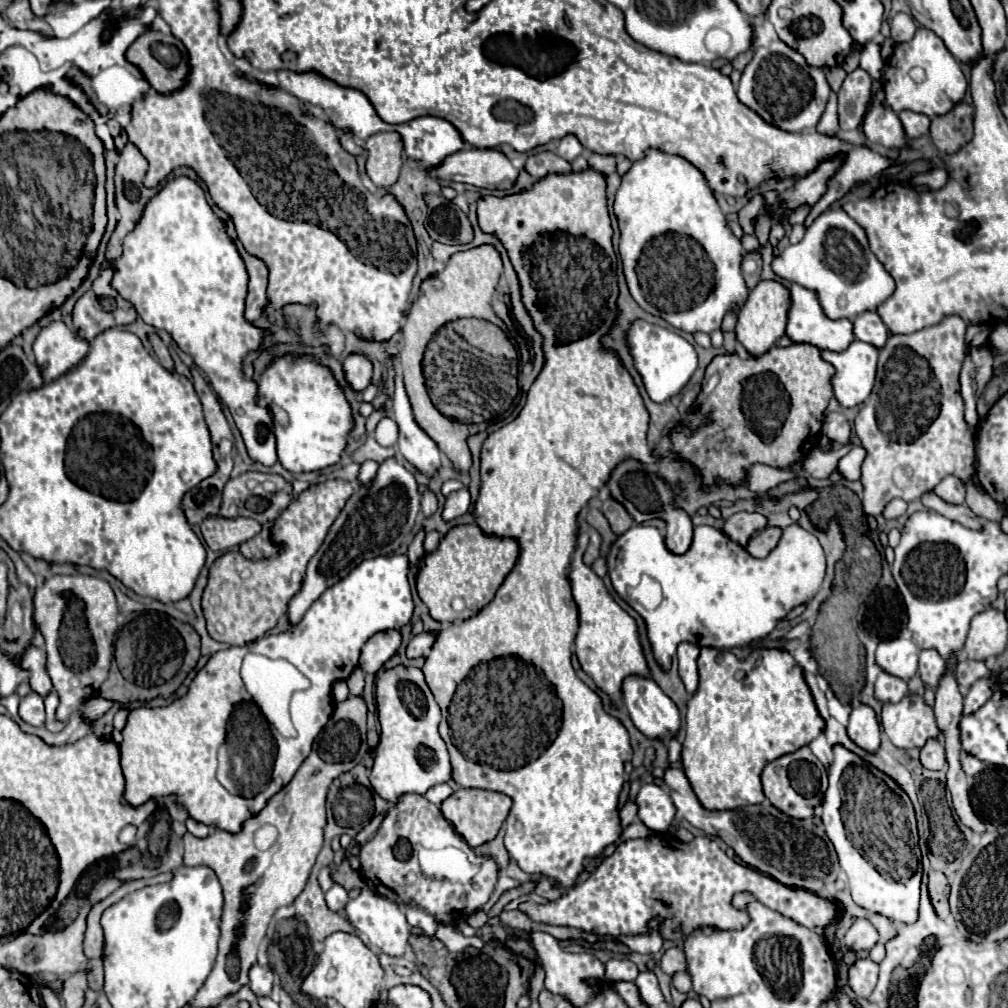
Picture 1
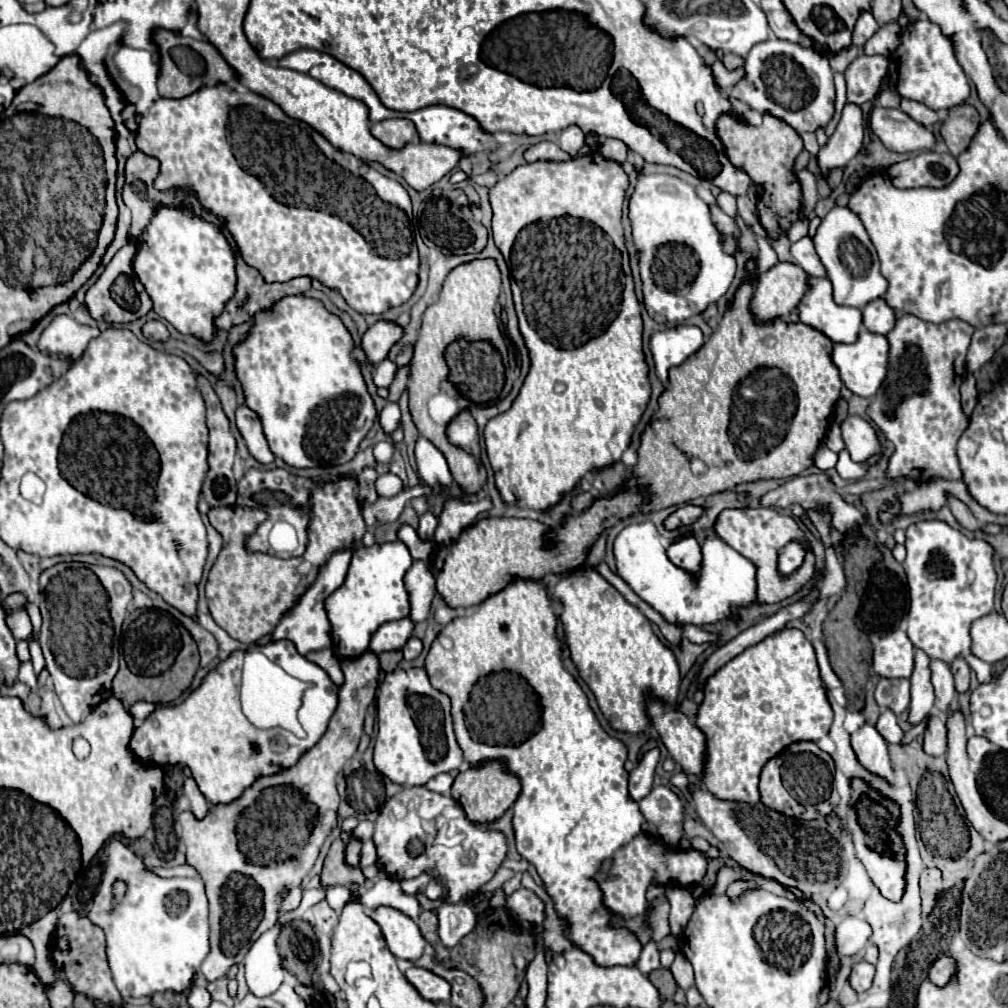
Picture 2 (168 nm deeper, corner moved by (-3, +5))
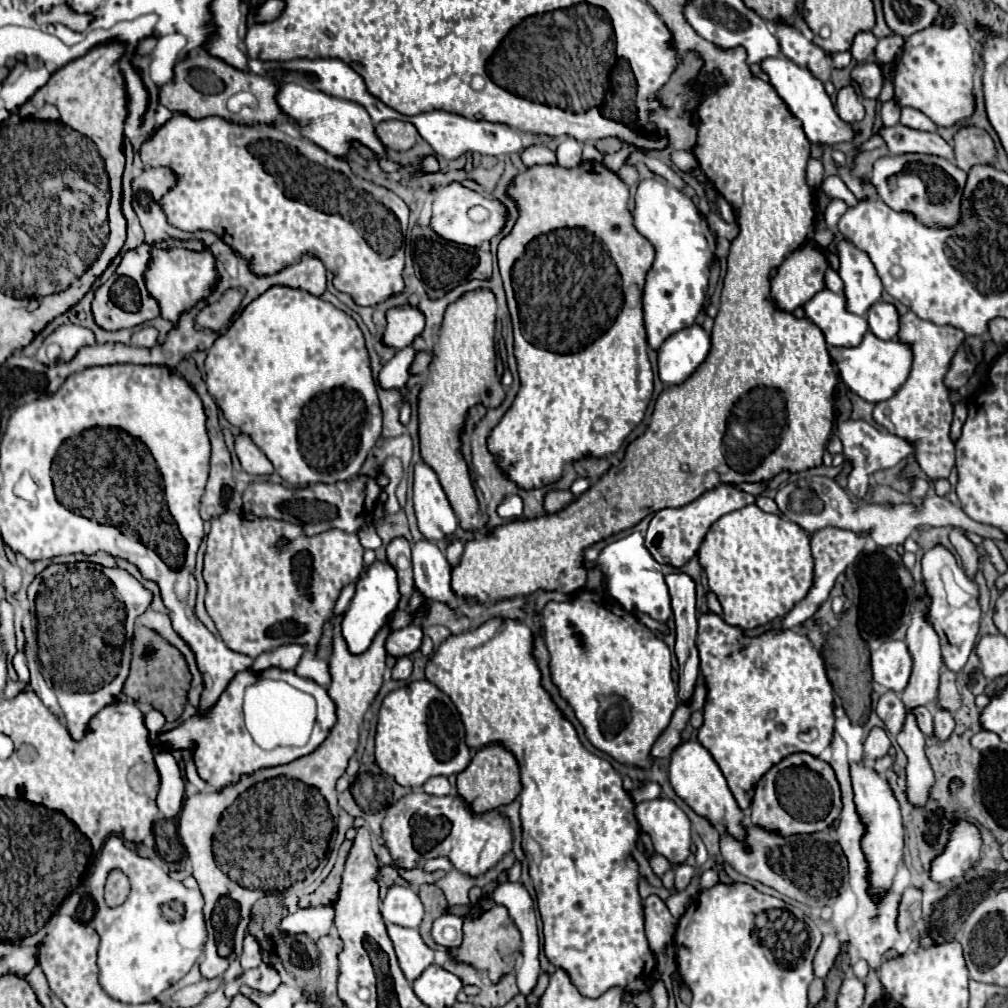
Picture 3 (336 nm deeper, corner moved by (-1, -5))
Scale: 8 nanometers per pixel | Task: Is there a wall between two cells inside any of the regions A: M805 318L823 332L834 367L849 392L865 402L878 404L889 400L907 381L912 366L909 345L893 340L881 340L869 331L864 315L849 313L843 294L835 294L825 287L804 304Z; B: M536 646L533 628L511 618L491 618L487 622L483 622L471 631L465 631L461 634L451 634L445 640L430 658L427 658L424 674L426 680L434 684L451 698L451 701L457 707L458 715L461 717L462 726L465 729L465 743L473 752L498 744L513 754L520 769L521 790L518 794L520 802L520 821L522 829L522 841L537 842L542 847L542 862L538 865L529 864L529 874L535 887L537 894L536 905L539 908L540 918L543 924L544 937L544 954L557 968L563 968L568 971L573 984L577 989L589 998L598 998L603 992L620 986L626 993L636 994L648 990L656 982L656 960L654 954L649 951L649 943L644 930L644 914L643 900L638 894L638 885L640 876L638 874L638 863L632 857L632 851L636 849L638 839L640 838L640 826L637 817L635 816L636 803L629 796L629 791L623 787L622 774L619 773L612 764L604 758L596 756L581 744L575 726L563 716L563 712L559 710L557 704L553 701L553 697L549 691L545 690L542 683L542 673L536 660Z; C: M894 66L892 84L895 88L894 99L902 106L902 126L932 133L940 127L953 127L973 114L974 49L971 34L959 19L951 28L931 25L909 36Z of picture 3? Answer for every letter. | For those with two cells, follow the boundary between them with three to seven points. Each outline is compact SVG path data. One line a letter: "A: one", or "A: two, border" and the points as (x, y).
A: two, border (868, 330), (860, 342), (853, 347), (837, 347), (833, 345), (828, 347)
B: one
C: two, border (902, 107), (907, 106), (919, 109), (939, 127)

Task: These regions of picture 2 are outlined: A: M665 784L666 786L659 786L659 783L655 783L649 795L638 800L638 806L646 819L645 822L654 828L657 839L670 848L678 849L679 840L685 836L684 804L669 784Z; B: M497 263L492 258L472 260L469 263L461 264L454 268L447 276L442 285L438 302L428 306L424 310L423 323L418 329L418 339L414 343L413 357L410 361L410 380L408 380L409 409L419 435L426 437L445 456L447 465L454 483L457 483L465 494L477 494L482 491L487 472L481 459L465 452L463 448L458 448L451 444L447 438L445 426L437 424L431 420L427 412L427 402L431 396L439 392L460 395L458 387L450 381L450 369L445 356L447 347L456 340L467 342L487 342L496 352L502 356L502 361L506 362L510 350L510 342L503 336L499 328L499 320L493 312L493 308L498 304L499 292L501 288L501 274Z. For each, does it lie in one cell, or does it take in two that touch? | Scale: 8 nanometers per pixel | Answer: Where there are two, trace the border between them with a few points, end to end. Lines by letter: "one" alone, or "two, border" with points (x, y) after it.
A: one
B: one

